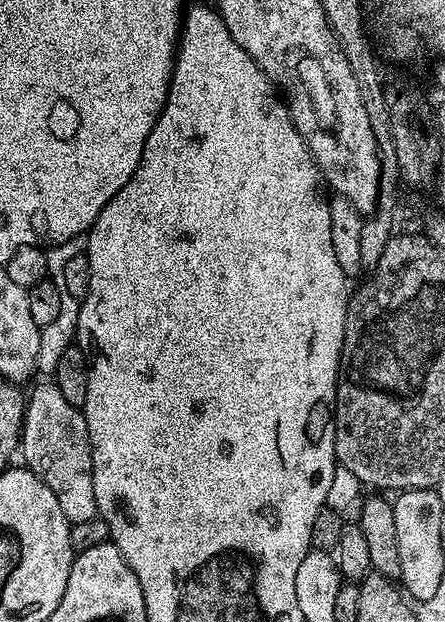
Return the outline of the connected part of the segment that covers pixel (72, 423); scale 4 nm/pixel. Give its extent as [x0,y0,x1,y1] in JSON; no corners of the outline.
[20,385,98,525]

